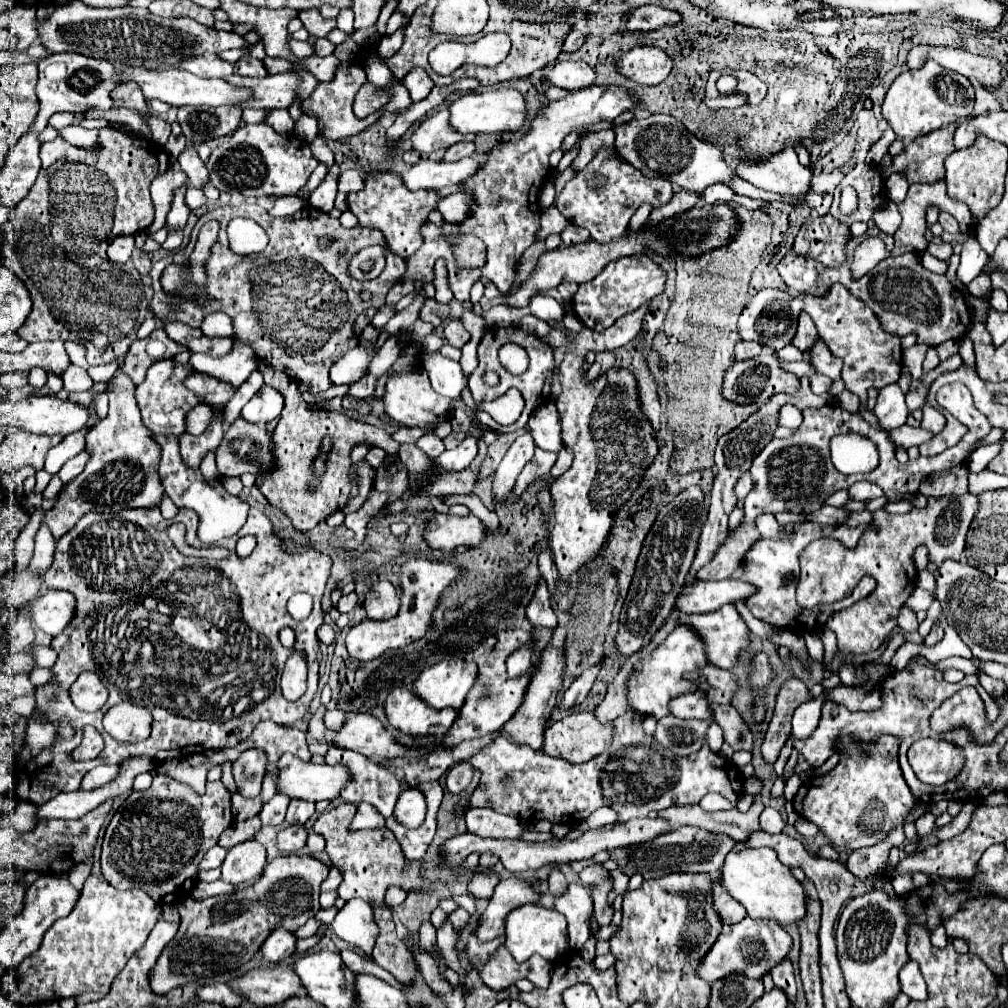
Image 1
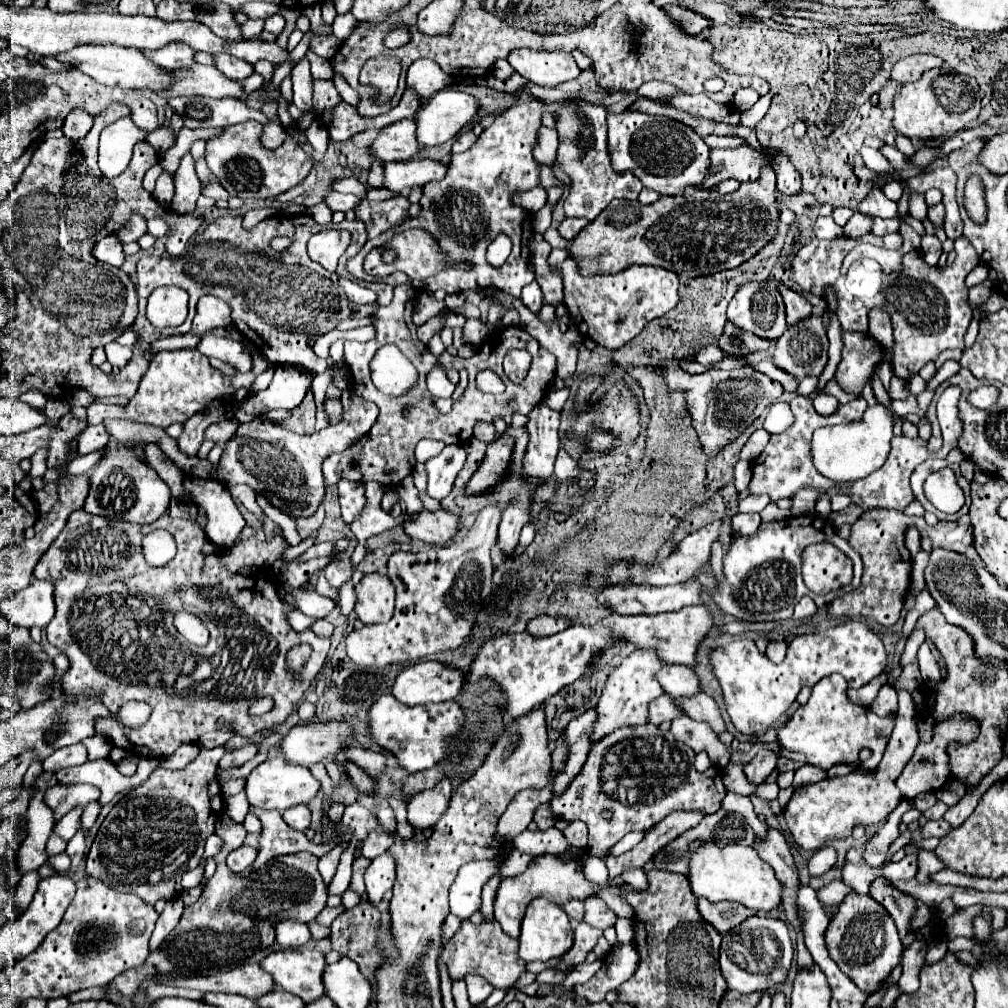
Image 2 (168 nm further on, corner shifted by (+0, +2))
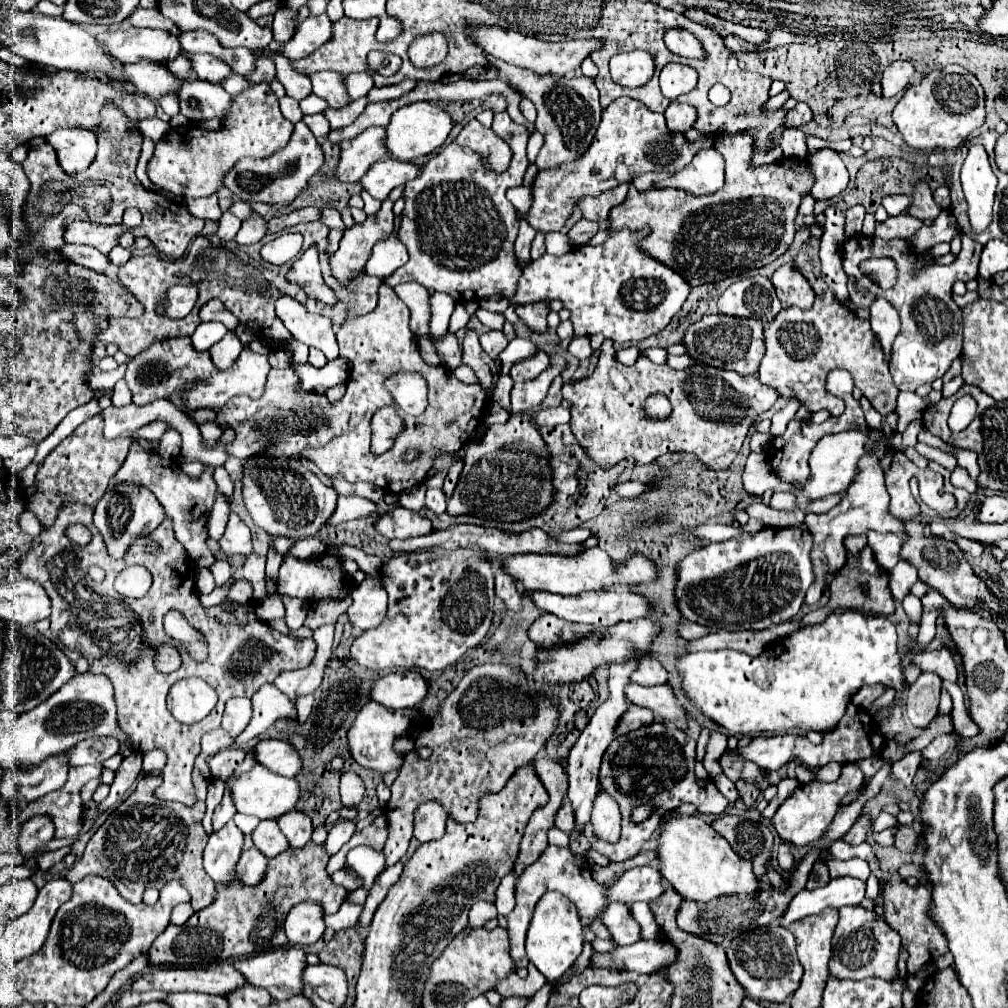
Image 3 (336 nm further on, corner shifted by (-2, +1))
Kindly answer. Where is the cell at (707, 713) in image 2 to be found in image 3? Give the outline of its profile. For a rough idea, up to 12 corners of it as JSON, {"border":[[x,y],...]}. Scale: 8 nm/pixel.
{"border":[[671,686],[625,688],[627,700],[667,720],[693,724]]}

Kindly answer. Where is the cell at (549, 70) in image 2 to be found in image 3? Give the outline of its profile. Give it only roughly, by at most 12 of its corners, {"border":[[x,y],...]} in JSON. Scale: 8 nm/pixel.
{"border":[[477,26],[471,36],[491,56],[539,72],[573,74],[593,40],[543,42]]}

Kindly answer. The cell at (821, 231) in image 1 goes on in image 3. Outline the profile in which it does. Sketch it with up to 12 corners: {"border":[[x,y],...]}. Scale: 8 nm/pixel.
{"border":[[853,206],[845,212],[845,236],[863,228],[865,208]]}

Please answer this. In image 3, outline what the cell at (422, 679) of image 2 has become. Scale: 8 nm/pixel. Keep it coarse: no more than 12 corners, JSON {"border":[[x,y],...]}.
{"border":[[417,670],[375,682],[371,700],[387,708],[413,708],[429,694]]}

